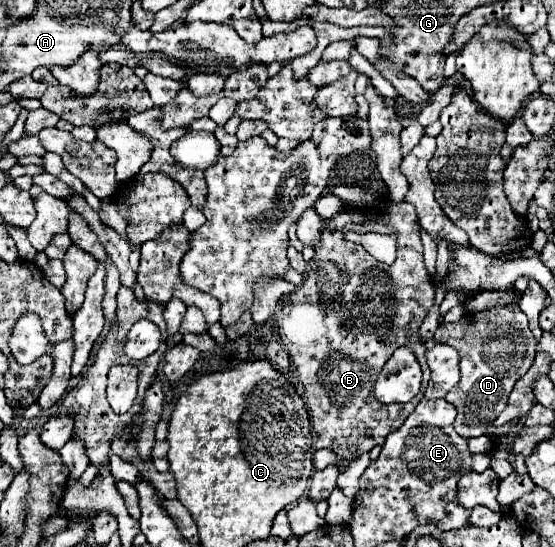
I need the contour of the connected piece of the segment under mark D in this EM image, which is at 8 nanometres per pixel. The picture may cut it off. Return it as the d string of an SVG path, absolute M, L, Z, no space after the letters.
M495 307L495 311L479 311L465 315L467 327L439 327L437 343L455 347L461 357L461 381L447 393L447 401L457 407L455 431L465 437L479 437L507 407L513 385L533 365L537 341L527 327L527 317L519 307Z

